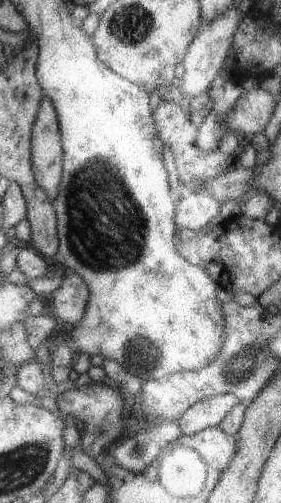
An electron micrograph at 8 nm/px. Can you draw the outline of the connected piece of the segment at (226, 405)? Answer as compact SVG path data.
M234 393L211 397L188 409L178 422L186 434L193 436L205 429L218 427L241 402Z

